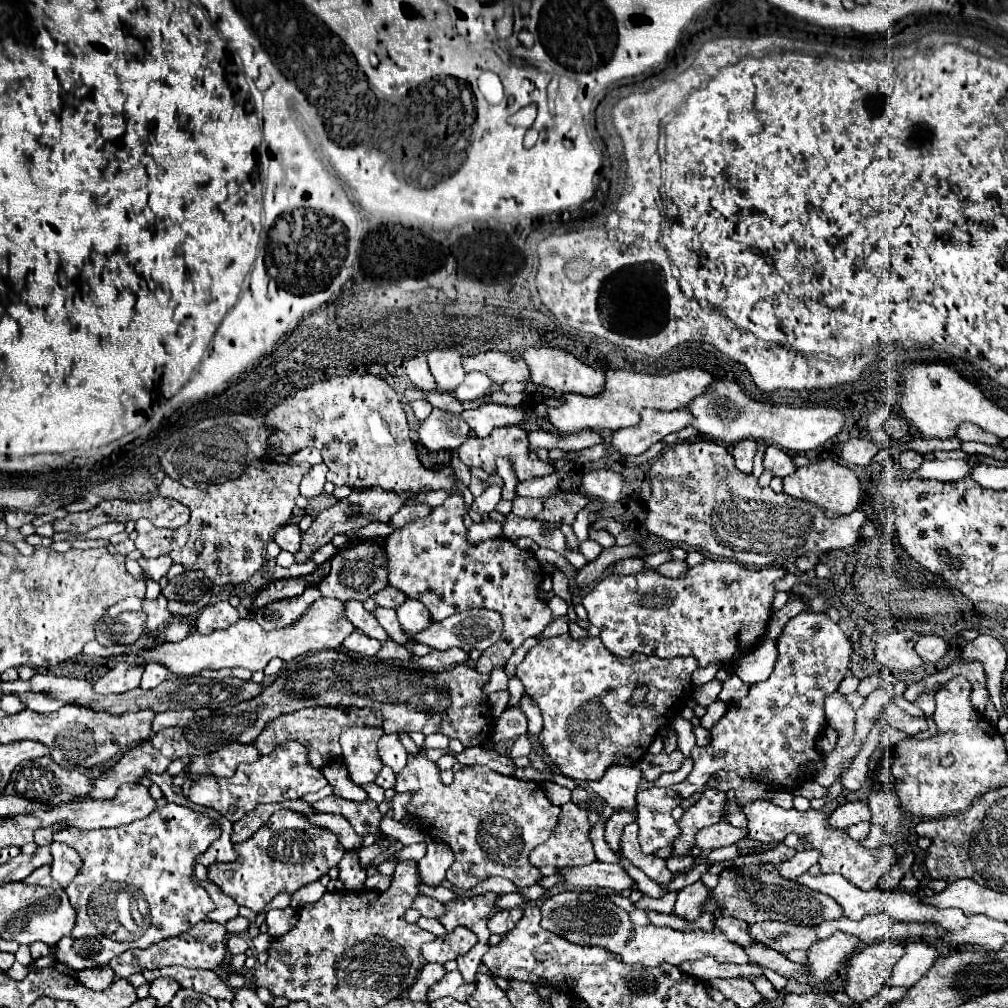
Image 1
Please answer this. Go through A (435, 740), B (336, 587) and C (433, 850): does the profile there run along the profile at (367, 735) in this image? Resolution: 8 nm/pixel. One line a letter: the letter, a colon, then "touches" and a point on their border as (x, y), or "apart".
A: apart
B: apart
C: apart

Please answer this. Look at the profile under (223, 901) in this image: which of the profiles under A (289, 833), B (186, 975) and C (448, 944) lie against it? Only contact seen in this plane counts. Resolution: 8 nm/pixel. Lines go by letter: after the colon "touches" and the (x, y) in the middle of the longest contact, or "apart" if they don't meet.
A: touches (224, 892)
B: apart
C: apart

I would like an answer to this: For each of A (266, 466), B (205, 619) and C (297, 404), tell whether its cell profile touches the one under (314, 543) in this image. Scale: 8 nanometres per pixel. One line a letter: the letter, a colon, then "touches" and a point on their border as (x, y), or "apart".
A: apart
B: apart
C: touches (388, 490)

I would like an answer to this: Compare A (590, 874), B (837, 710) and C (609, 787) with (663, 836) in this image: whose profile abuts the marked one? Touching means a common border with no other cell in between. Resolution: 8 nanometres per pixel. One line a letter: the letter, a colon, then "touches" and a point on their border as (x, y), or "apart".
A: apart
B: touches (823, 706)
C: touches (635, 801)

